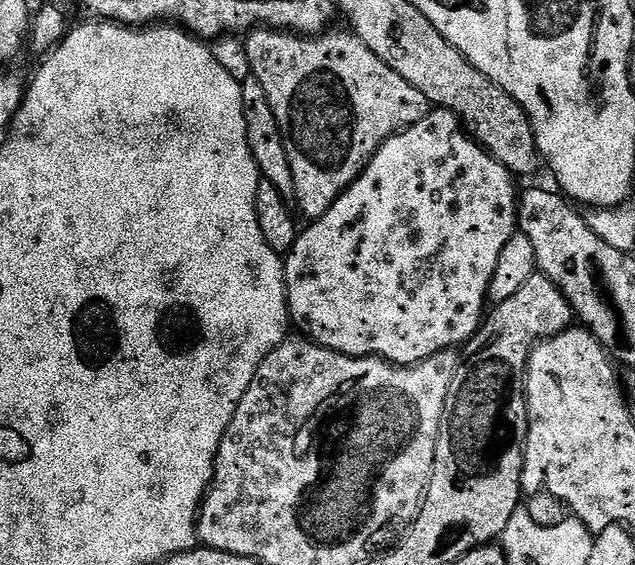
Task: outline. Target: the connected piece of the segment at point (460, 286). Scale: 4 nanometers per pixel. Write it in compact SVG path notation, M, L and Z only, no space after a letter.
M436 107L427 113L425 118L421 118L421 122L417 122L411 128L404 128L401 132L396 132L384 142L381 147L371 156L371 161L367 164L367 169L355 179L352 184L347 187L346 192L342 192L337 198L337 202L333 202L333 206L324 216L318 220L312 220L299 233L299 237L295 239L295 244L291 251L286 253L283 261L283 269L285 270L285 286L287 287L287 310L291 313L291 324L299 327L304 337L313 344L320 344L323 348L328 348L334 352L339 352L343 356L378 356L384 360L388 360L390 364L406 366L408 364L419 364L422 360L428 360L433 354L445 352L448 350L458 349L458 344L474 341L475 333L479 331L480 324L485 319L485 309L489 304L487 291L491 285L493 272L497 270L497 260L501 258L501 250L505 250L505 242L509 242L509 238L514 236L517 231L517 192L515 196L515 184L513 173L508 170L505 165L491 157L491 153L479 143L478 140L472 138L465 131L459 117L448 112L446 108Z

